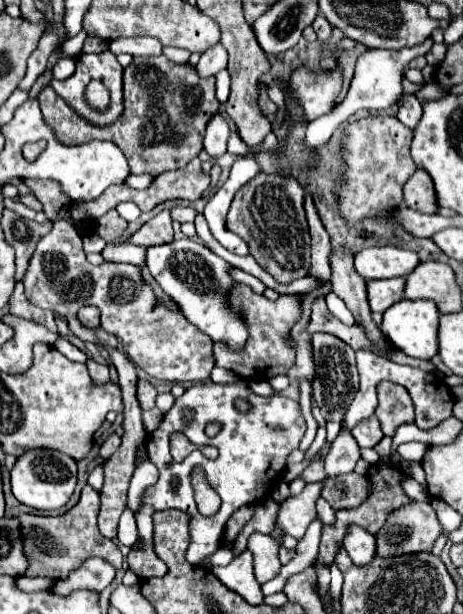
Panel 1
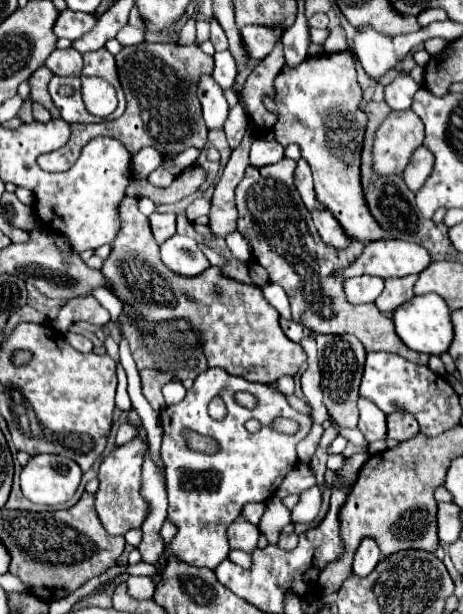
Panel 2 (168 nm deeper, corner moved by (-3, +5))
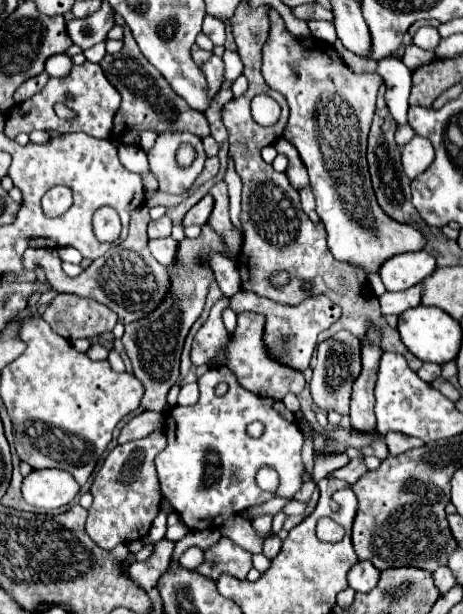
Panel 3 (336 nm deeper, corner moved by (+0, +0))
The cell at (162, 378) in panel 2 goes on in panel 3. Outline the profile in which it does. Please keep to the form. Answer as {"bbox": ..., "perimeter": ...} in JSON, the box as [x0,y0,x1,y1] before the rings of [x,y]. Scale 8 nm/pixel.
{"bbox":[122,226,222,412],"perimeter":[[[202,226],[202,234],[196,240],[182,240],[180,242],[180,270],[170,270],[172,274],[172,292],[156,312],[148,314],[148,318],[142,318],[140,322],[132,322],[126,326],[126,332],[122,336],[124,348],[128,352],[128,358],[134,368],[134,376],[142,382],[144,386],[144,396],[140,400],[142,410],[152,410],[152,412],[164,412],[166,408],[166,394],[168,390],[176,384],[178,372],[180,372],[180,354],[184,340],[188,336],[188,330],[192,324],[198,320],[204,300],[208,294],[210,280],[214,278],[210,268],[202,268],[198,264],[198,252],[208,254],[208,250],[218,250],[222,252],[222,240],[220,236],[210,228]]]}

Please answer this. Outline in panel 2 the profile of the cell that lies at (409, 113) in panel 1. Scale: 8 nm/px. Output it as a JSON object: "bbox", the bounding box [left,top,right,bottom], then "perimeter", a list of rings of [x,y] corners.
{"bbox":[385,71,419,111],"perimeter":[[[403,71],[401,75],[397,75],[387,87],[385,87],[385,101],[391,109],[395,111],[403,111],[411,107],[413,95],[419,89],[417,81],[411,77],[409,71]]]}

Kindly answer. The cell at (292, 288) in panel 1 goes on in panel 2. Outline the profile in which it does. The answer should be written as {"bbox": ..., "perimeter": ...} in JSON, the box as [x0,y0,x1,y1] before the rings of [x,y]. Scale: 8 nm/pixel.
{"bbox":[335,239,431,279],"perimeter":[[[383,239],[383,241],[373,241],[367,243],[363,249],[363,255],[349,265],[347,269],[339,269],[335,275],[341,279],[349,279],[349,277],[357,277],[357,275],[377,275],[381,279],[391,279],[391,277],[407,277],[407,275],[419,275],[427,265],[431,263],[431,255],[425,247],[417,245],[417,243],[409,243],[409,241],[401,241],[401,239]]]}

